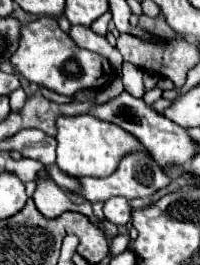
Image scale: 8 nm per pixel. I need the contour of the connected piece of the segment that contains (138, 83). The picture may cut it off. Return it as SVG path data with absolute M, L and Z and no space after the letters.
M123 62L123 72L121 72L121 80L127 92L131 92L133 96L143 96L145 88L143 88L143 70L133 66L131 62Z

